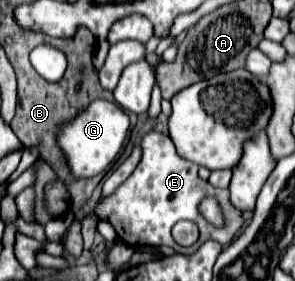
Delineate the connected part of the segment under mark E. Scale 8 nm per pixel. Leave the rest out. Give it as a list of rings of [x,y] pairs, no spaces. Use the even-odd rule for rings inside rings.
[[[155,130],[147,132],[141,140],[141,152],[143,154],[135,172],[109,198],[99,202],[95,208],[95,214],[101,220],[107,220],[113,224],[119,240],[123,240],[125,244],[133,248],[155,246],[155,248],[175,250],[179,254],[193,254],[207,240],[215,240],[227,246],[237,238],[243,226],[243,214],[229,202],[229,190],[215,188],[207,180],[201,180],[197,176],[199,166],[179,158],[167,134],[161,134]],[[209,194],[217,194],[219,204],[223,206],[223,214],[227,214],[227,226],[223,230],[215,230],[209,222],[205,222],[205,218],[201,218],[197,210],[203,196],[209,196]],[[179,220],[191,220],[199,226],[199,240],[189,248],[179,246],[171,236],[171,228]]]

